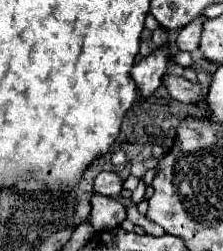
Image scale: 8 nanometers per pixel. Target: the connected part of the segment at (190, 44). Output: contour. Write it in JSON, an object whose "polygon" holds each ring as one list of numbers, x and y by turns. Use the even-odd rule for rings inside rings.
{"polygon":[[196,17,196,21,190,21,178,35,176,45,182,51,190,51,194,53,200,47,200,33,202,33,202,23,206,21,206,17]]}

